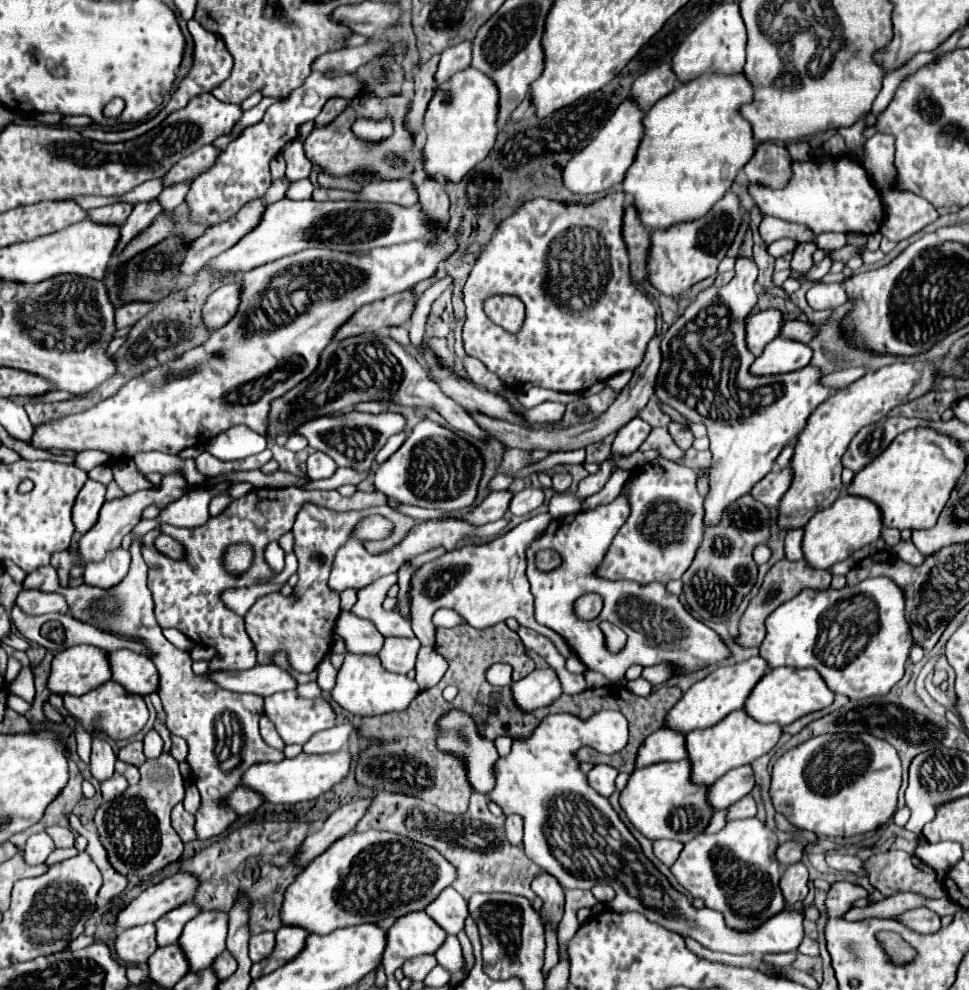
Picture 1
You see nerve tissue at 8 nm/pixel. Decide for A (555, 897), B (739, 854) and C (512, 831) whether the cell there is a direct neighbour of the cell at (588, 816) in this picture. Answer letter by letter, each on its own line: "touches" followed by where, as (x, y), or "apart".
A: touches (555, 878)
B: touches (738, 929)
C: touches (522, 825)

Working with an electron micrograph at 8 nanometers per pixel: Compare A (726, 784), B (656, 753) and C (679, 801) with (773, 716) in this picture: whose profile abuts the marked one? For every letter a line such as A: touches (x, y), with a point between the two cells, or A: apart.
A: apart
B: apart
C: apart

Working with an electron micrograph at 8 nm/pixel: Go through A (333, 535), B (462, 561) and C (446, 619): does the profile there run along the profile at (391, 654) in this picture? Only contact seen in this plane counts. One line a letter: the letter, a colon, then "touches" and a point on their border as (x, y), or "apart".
A: apart
B: touches (418, 639)
C: apart

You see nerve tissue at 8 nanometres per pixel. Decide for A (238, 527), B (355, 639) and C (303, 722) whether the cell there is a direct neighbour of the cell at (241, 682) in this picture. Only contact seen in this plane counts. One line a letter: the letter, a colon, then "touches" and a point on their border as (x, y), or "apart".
A: touches (232, 670)
B: apart
C: touches (279, 691)

